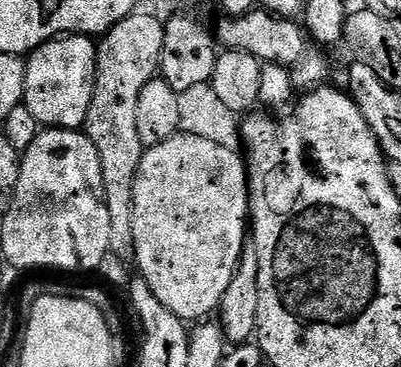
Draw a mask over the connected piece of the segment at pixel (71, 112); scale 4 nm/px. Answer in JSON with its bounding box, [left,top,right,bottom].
[25,35,97,130]

